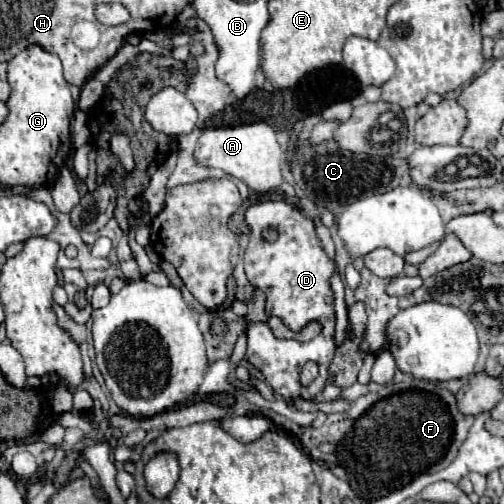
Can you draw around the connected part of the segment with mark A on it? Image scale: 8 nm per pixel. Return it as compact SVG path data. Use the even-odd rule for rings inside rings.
M267 122L207 128L203 130L195 146L195 158L199 164L221 168L223 172L243 180L255 192L269 192L279 188L279 184L283 182L279 168L281 156L283 152L279 148L275 130Z

